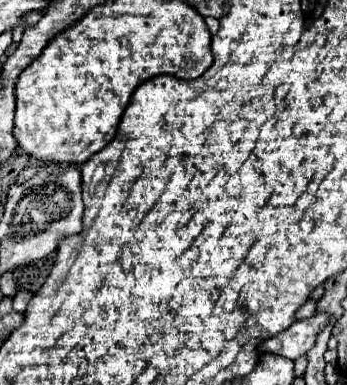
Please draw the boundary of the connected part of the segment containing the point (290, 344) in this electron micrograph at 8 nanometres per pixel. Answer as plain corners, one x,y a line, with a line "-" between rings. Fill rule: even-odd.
315,313
309,319
295,321
285,331
259,343
259,351
281,355
295,361
297,357
305,355
315,345
317,333
327,325
327,321
329,321
329,315
323,315
323,313

